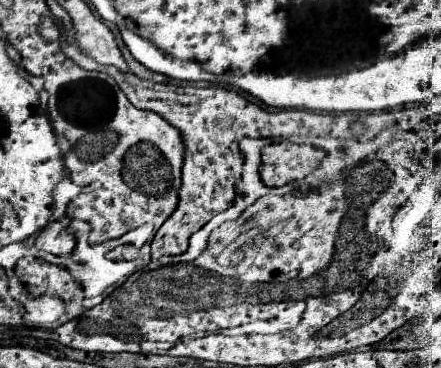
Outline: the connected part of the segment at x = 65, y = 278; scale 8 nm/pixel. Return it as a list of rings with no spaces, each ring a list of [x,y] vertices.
[[[20,260],[16,264],[16,274],[28,286],[30,296],[40,296],[40,294],[52,292],[52,294],[60,294],[66,300],[66,312],[58,324],[64,324],[72,318],[84,314],[92,306],[100,304],[104,298],[104,296],[98,296],[98,298],[86,300],[82,294],[82,288],[72,280],[72,276],[68,274],[66,268],[54,266],[54,264],[42,262],[42,260]]]

